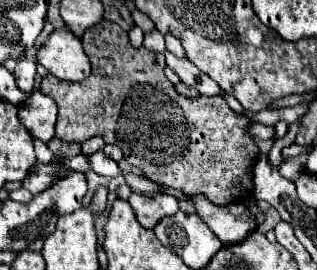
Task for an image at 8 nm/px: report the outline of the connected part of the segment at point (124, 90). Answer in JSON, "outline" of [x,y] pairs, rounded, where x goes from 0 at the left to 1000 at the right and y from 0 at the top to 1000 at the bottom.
{"outline":[[[315,78],[284,100],[259,130],[265,189],[284,211],[290,270],[278,293],[218,307],[167,278],[132,293],[126,337],[164,359],[183,389],[183,456],[177,456],[177,507],[215,530],[259,537],[284,507],[322,507],[328,530],[372,537],[391,567],[391,589],[410,611],[429,611],[454,633],[454,648],[479,670],[530,685],[593,722],[656,722],[675,759],[719,759],[719,752],[770,752],[795,730],[801,678],[795,678],[795,619],[820,574],[808,522],[782,493],[789,441],[776,426],[738,419],[719,381],[675,352],[650,359],[631,352],[625,367],[580,359],[555,344],[549,315],[524,293],[524,219],[511,196],[467,189],[461,174],[416,174],[404,159],[397,115],[347,78]]]}

